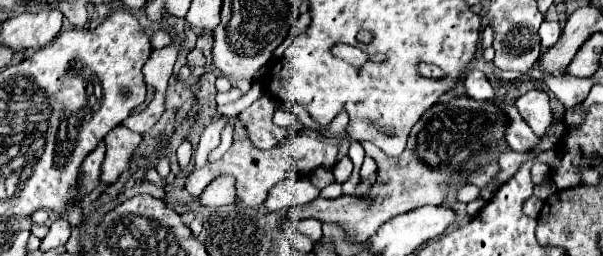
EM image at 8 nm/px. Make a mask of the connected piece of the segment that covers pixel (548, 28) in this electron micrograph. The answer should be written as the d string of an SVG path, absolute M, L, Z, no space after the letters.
M544 20L544 22L542 22L542 26L540 26L542 46L544 46L544 48L554 46L554 44L558 42L558 38L560 38L560 32L562 32L562 28L560 28L560 24L558 24L558 22L548 22L548 20Z

